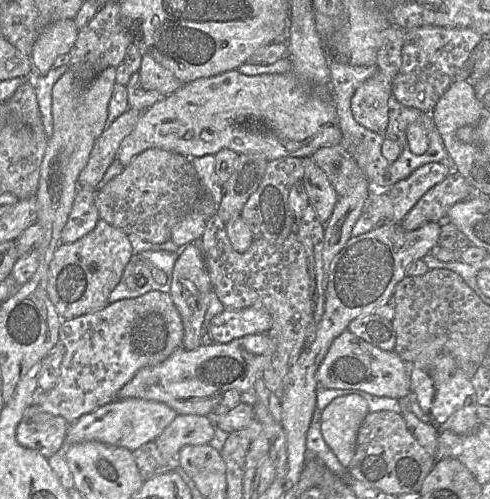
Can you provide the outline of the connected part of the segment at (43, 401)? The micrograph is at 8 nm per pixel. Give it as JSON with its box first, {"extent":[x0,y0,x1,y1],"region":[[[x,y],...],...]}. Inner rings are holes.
{"extent":[35,291,184,424],"region":[[[150,291],[137,298],[119,300],[117,302],[107,304],[107,306],[97,312],[82,315],[70,320],[62,320],[59,328],[59,341],[65,347],[65,354],[60,367],[60,377],[57,385],[53,389],[45,392],[39,391],[37,393],[35,403],[44,411],[55,416],[63,417],[69,424],[73,423],[82,415],[90,413],[116,399],[119,390],[127,384],[140,369],[154,366],[165,361],[176,349],[182,346],[183,335],[184,329],[178,310],[176,309],[170,294],[161,291]]]}

